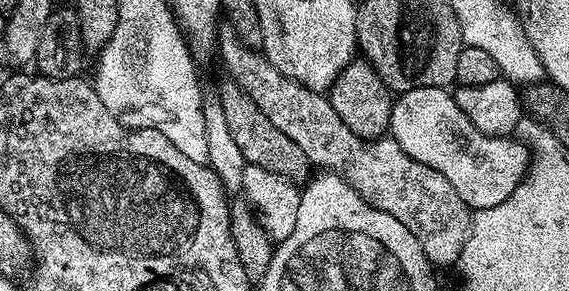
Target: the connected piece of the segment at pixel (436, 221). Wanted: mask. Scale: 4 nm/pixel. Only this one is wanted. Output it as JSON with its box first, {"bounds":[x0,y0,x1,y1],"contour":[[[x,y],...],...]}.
{"bounds":[218,23,473,266],"contour":[[[227,23],[218,29],[219,49],[220,61],[228,72],[225,74],[236,81],[246,95],[250,95],[274,126],[302,147],[313,166],[337,173],[358,191],[358,195],[362,195],[362,199],[366,199],[366,203],[378,211],[386,211],[386,215],[394,215],[394,219],[418,239],[433,266],[455,266],[459,262],[472,226],[473,210],[468,208],[462,195],[450,187],[449,181],[438,175],[438,171],[410,159],[391,135],[367,141],[350,131],[323,92],[307,89],[302,83],[282,75],[263,52],[244,45]]]}

